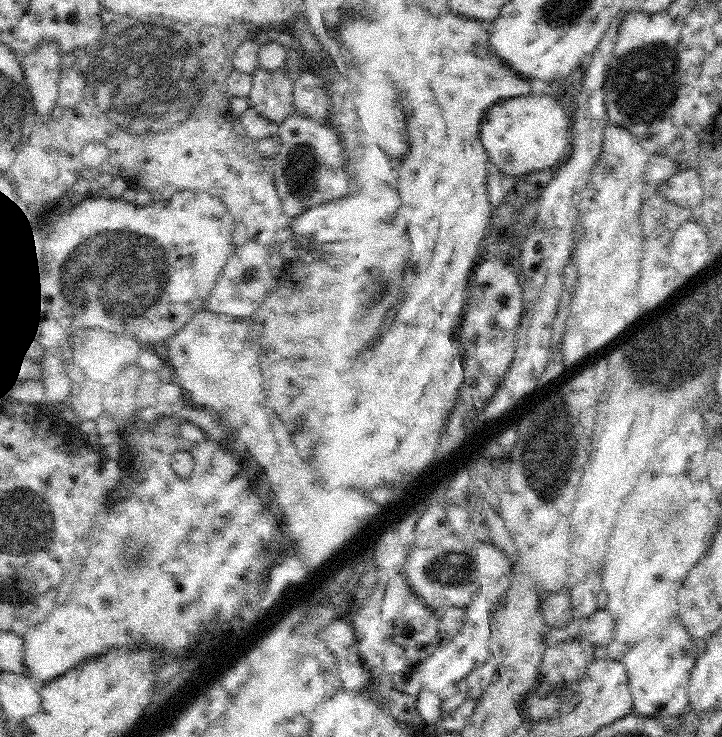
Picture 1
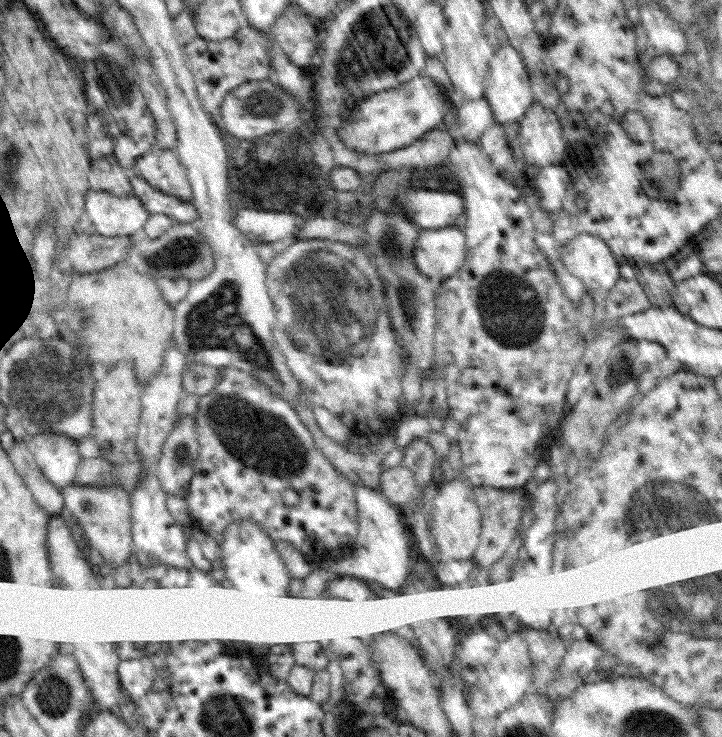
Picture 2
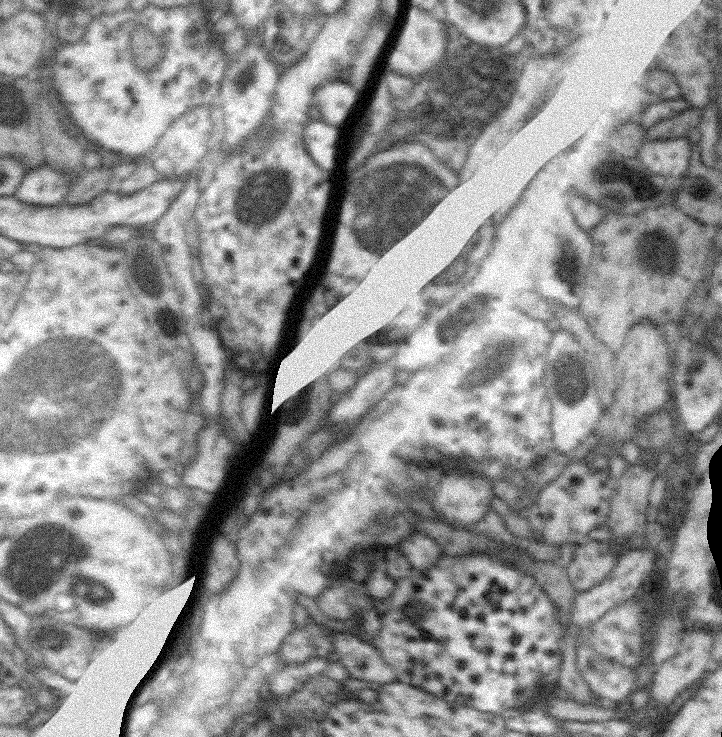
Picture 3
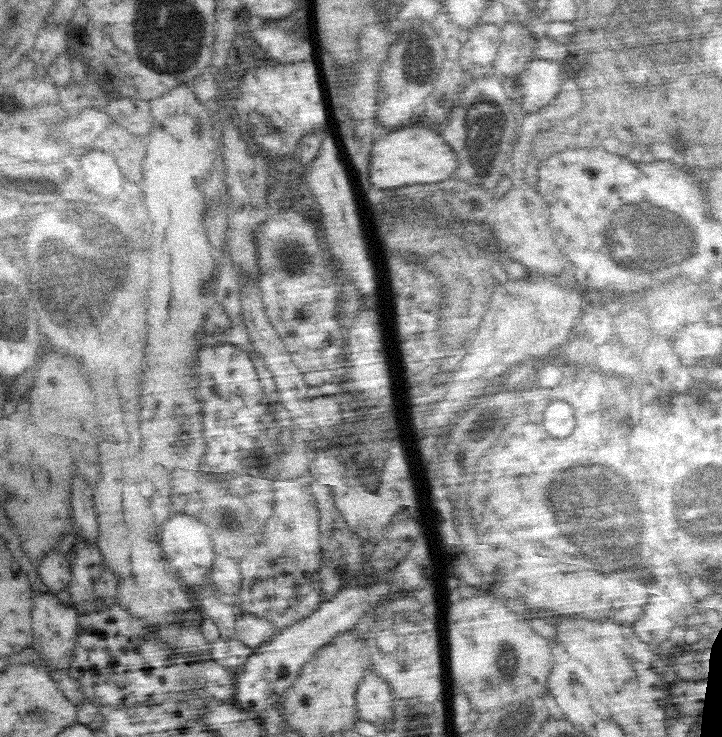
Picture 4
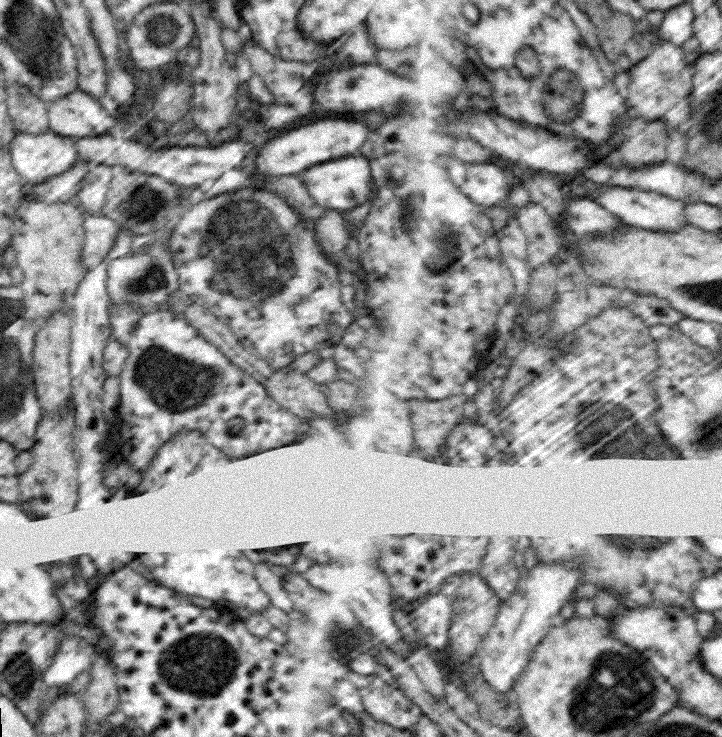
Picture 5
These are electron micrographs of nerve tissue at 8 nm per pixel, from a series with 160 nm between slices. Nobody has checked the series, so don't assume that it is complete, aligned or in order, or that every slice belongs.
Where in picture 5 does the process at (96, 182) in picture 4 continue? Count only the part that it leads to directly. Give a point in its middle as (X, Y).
(38, 157)

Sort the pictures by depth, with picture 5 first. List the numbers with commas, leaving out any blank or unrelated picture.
5, 2, 3, 4, 1

